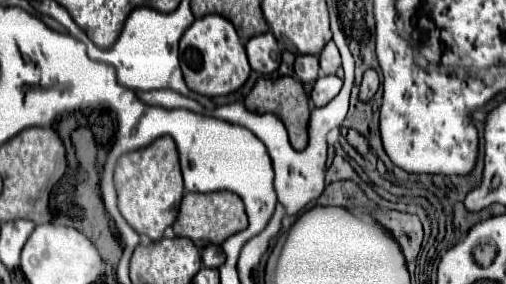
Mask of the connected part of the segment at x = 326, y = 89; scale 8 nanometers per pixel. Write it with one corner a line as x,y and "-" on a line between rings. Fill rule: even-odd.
319,76
317,82
313,84
313,92
311,92
311,100
315,106
325,106
329,104
341,90
343,80
337,76

